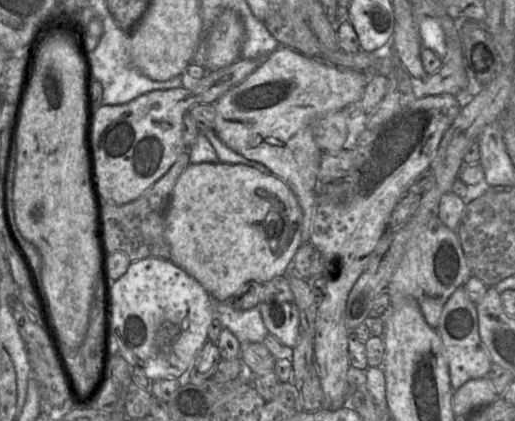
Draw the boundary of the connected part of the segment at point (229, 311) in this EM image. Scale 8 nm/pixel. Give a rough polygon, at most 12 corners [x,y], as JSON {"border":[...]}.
{"border":[[214,301],[222,326],[241,344],[263,343],[269,334],[257,306],[237,310]]}

